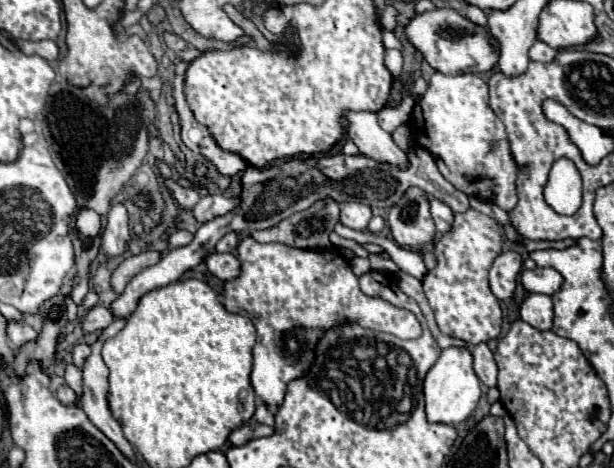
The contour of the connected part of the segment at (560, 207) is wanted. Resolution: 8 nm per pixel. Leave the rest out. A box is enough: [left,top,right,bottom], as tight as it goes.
[544,160,582,216]

